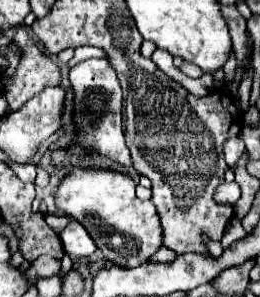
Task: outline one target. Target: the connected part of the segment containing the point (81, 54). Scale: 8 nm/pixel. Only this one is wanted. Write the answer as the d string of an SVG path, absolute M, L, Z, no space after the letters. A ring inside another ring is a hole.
M79 46L79 48L75 48L75 56L67 62L67 66L73 68L75 64L79 64L87 58L105 58L105 52L99 48L91 48L91 46Z

